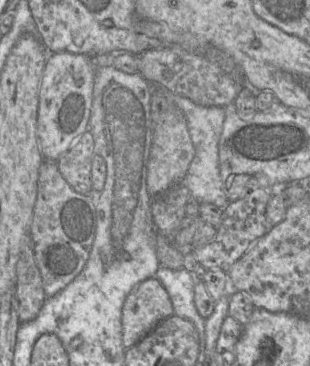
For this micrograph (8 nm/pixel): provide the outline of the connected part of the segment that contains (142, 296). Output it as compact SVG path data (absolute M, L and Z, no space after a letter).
M156 276L139 283L127 296L122 309L125 350L137 344L173 313L170 297Z

